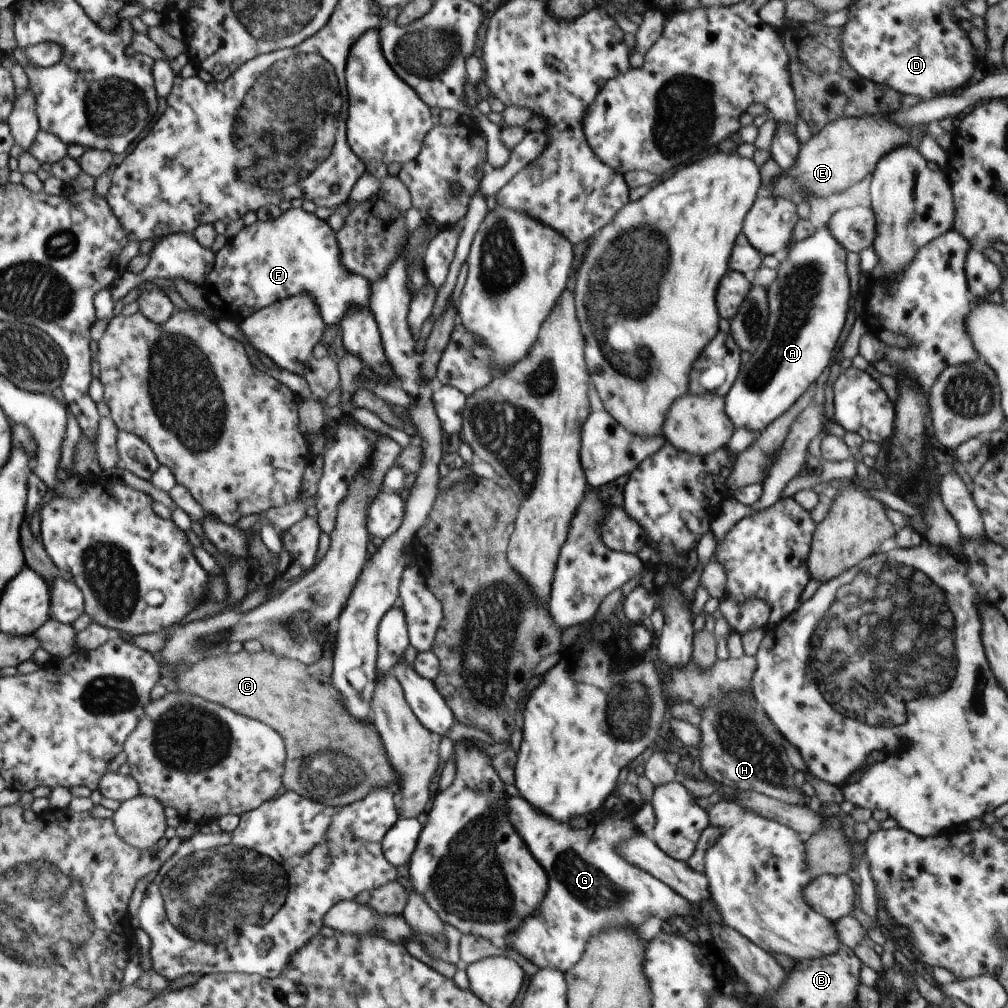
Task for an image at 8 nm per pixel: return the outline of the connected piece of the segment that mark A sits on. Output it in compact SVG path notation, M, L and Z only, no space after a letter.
M828 224L818 226L812 236L780 258L776 279L767 289L769 320L764 338L748 362L740 364L734 384L724 395L724 412L735 429L745 427L755 434L765 430L830 364L854 297L846 259L847 251L832 236Z

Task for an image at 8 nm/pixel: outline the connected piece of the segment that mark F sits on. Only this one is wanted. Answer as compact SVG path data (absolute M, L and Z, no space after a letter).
M303 208L290 209L274 220L258 220L251 226L242 228L242 231L230 238L228 244L216 254L216 267L206 276L202 288L206 302L220 312L223 319L238 323L250 314L280 300L292 298L296 294L308 294L316 302L324 324L338 325L348 312L348 308L369 308L370 300L370 283L342 266L336 232L330 228L327 220L320 220L316 214L308 213Z

